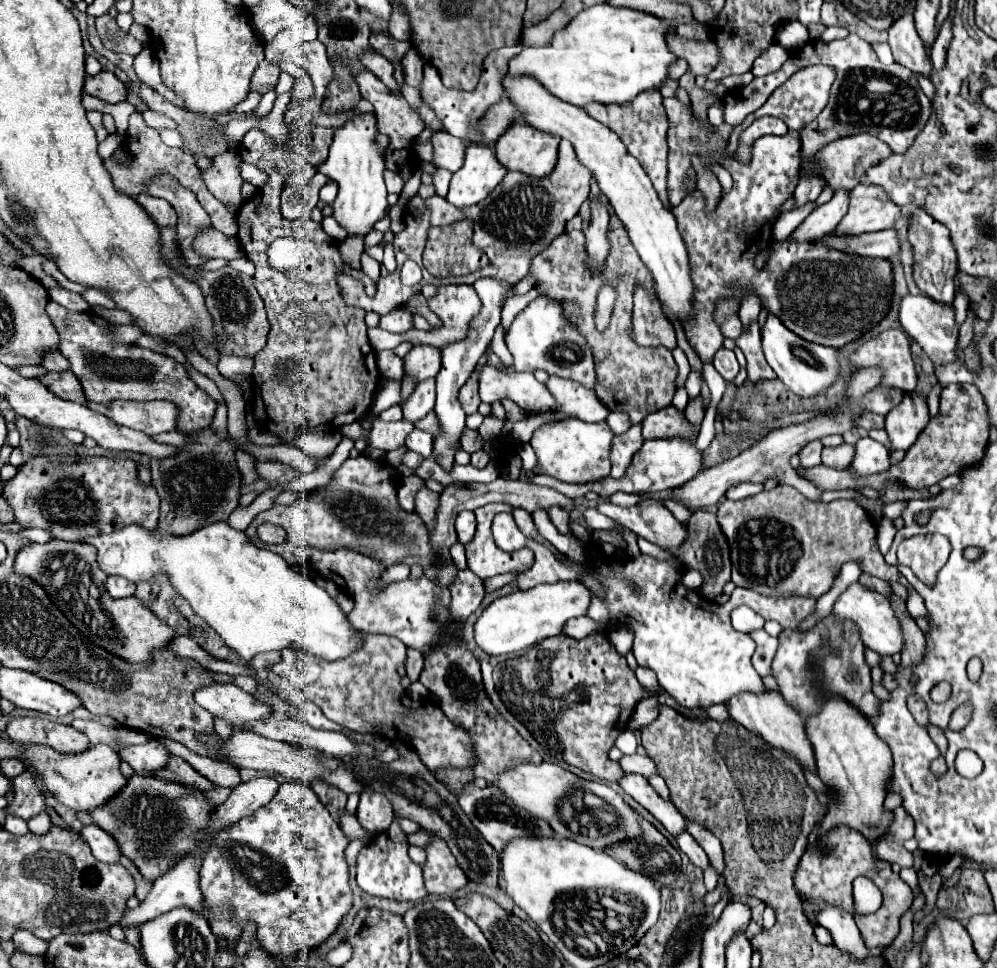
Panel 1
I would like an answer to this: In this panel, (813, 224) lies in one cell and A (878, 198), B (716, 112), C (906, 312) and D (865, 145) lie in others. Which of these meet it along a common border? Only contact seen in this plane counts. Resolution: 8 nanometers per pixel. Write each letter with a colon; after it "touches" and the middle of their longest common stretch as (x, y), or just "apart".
A: touches (845, 212)
B: apart
C: apart
D: touches (841, 189)

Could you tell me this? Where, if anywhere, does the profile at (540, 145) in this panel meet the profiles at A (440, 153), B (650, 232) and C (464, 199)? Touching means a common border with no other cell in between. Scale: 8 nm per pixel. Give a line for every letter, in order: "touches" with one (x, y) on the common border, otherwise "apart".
A: apart
B: touches (541, 130)
C: touches (500, 163)

